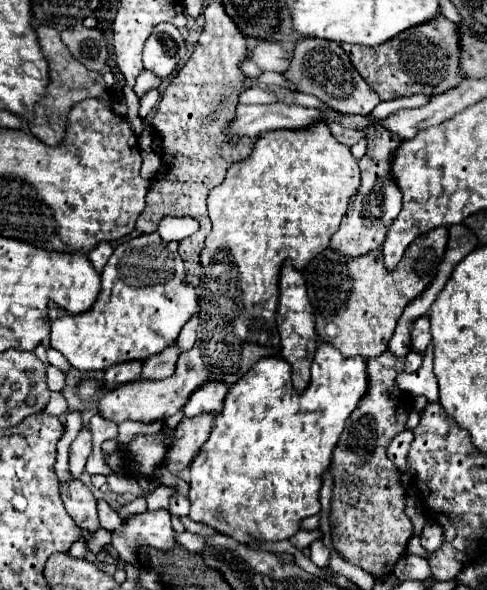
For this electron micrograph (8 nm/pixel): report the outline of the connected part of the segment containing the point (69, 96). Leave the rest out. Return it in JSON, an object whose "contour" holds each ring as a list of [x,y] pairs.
{"contour":[[[41,26],[41,28],[37,28],[37,34],[39,34],[39,44],[47,56],[47,62],[49,62],[51,84],[47,88],[47,96],[35,106],[35,118],[33,118],[33,122],[29,122],[29,130],[43,144],[55,146],[55,144],[63,142],[65,128],[67,128],[67,112],[71,110],[71,106],[75,106],[87,98],[101,98],[109,88],[107,88],[107,84],[99,72],[83,68],[83,64],[79,64],[67,52],[67,46],[63,44],[63,40],[55,28]]]}

